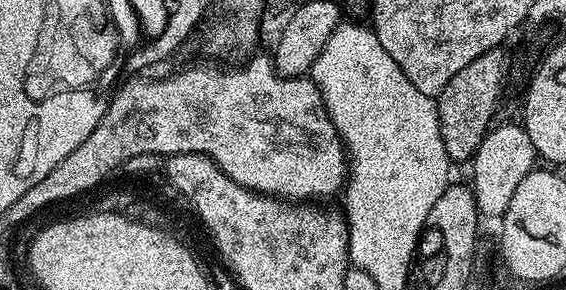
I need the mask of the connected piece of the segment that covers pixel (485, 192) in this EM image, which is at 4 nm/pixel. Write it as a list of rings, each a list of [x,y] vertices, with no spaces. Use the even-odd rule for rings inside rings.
[[[521,124],[498,125],[489,130],[470,162],[472,168],[470,188],[476,200],[477,214],[481,218],[486,217],[493,221],[504,216],[515,188],[528,173],[532,172],[537,160],[530,137],[526,135]]]

